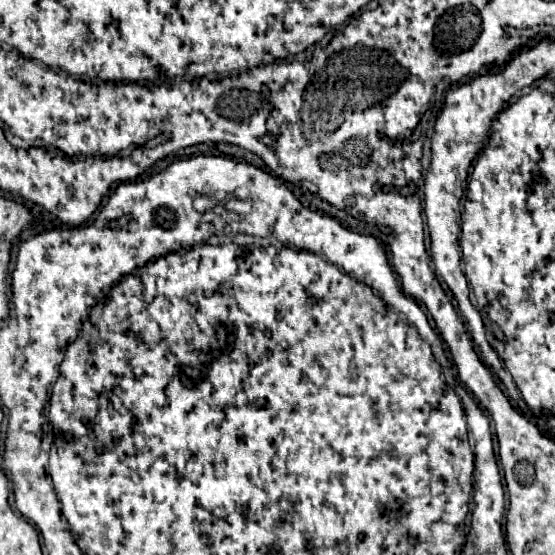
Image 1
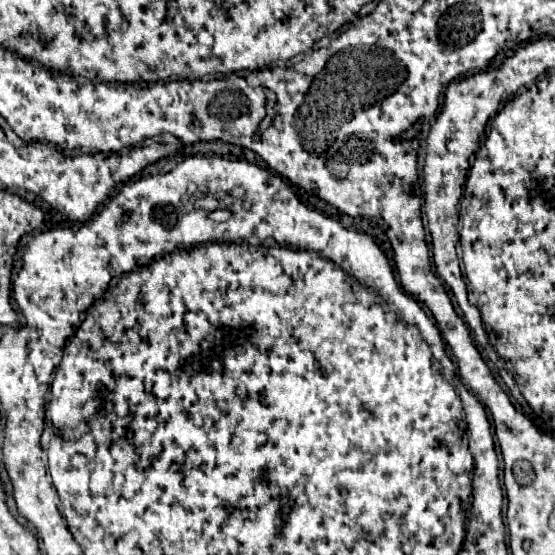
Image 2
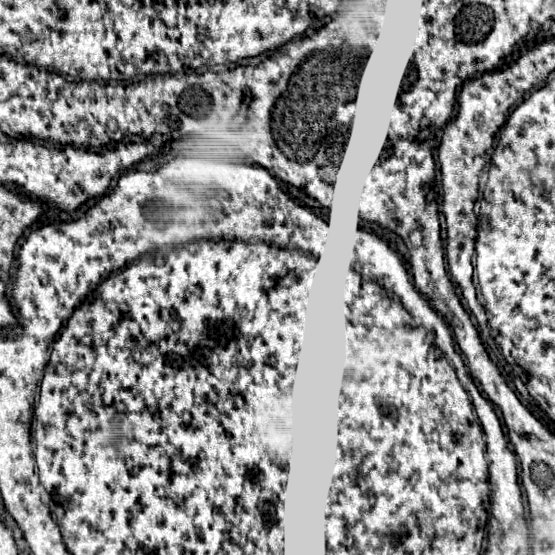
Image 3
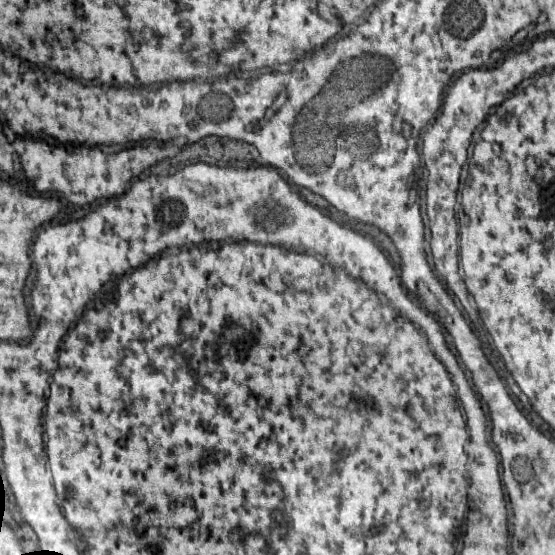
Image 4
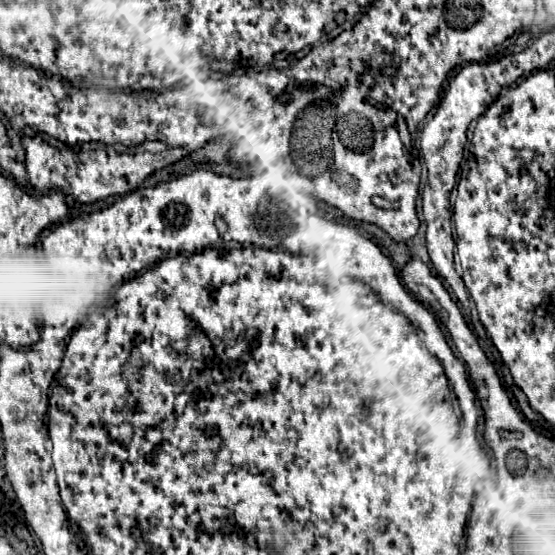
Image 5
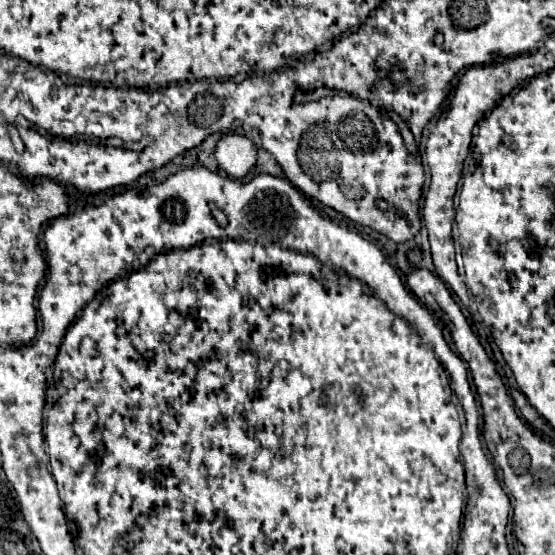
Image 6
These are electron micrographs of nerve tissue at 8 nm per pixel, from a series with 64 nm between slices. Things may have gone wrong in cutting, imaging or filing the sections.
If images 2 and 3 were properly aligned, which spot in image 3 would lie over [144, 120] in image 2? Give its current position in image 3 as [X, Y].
[126, 117]

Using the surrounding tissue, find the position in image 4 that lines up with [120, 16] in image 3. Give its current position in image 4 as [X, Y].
[143, 20]

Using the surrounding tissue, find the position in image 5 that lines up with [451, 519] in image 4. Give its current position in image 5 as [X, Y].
[455, 523]

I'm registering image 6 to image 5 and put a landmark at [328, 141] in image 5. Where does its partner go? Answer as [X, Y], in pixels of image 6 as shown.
[331, 145]

